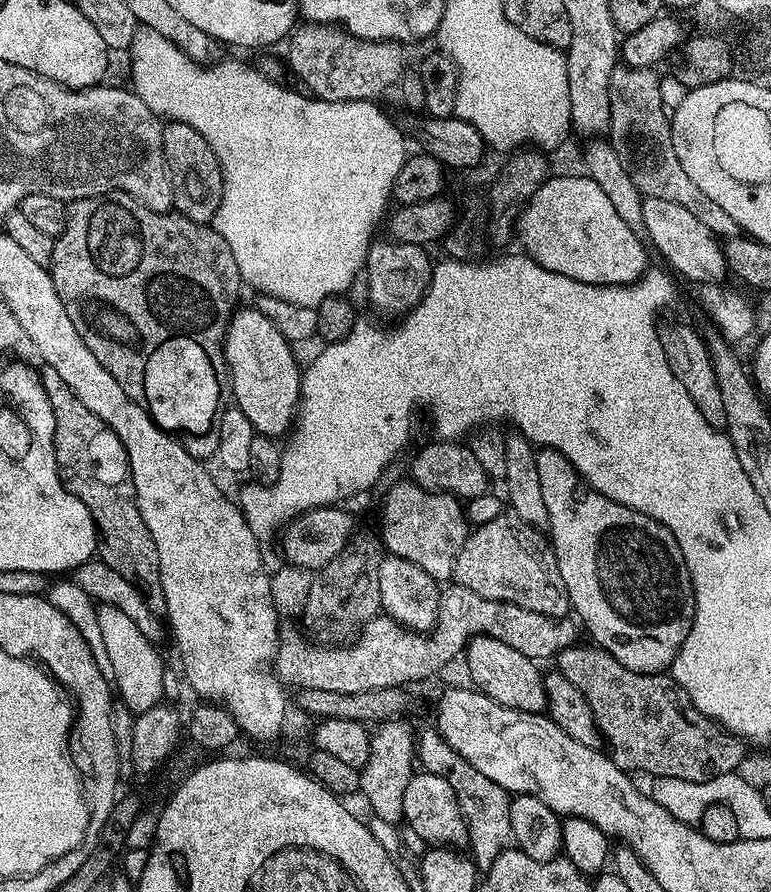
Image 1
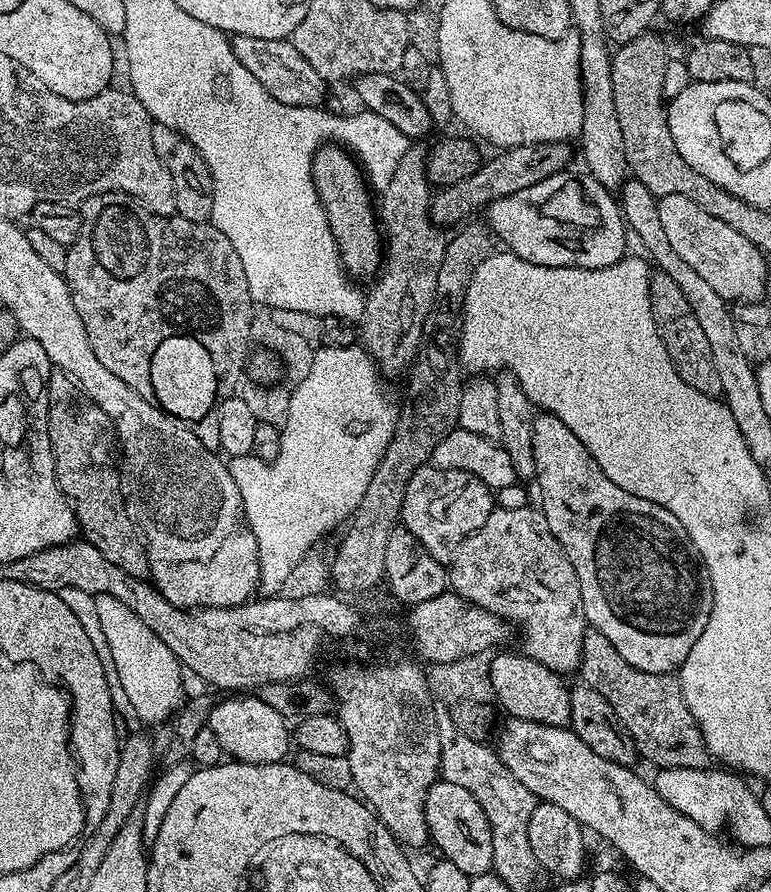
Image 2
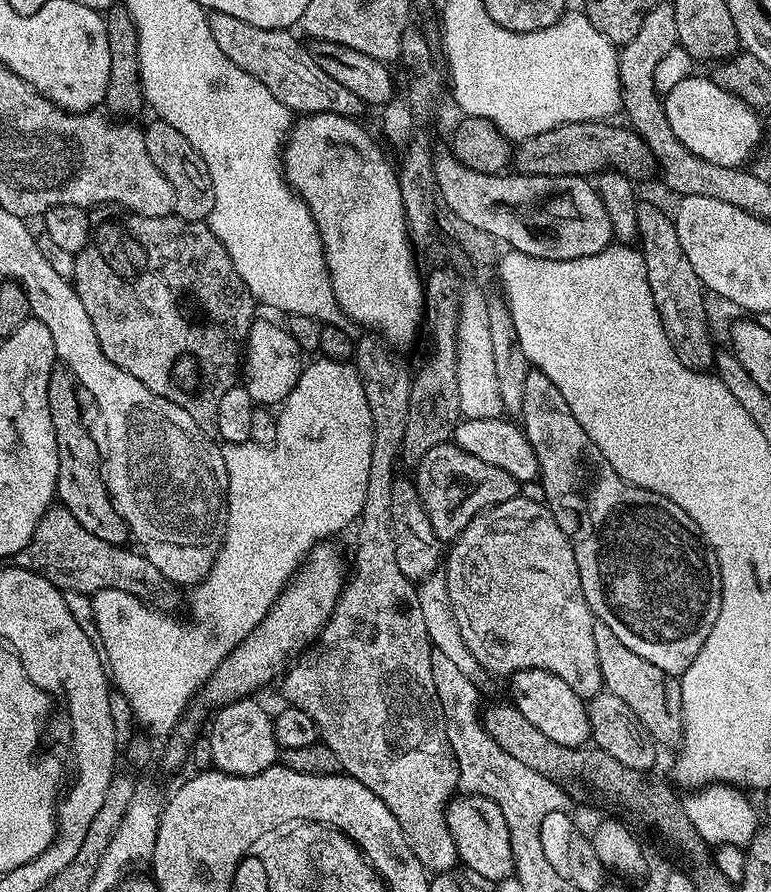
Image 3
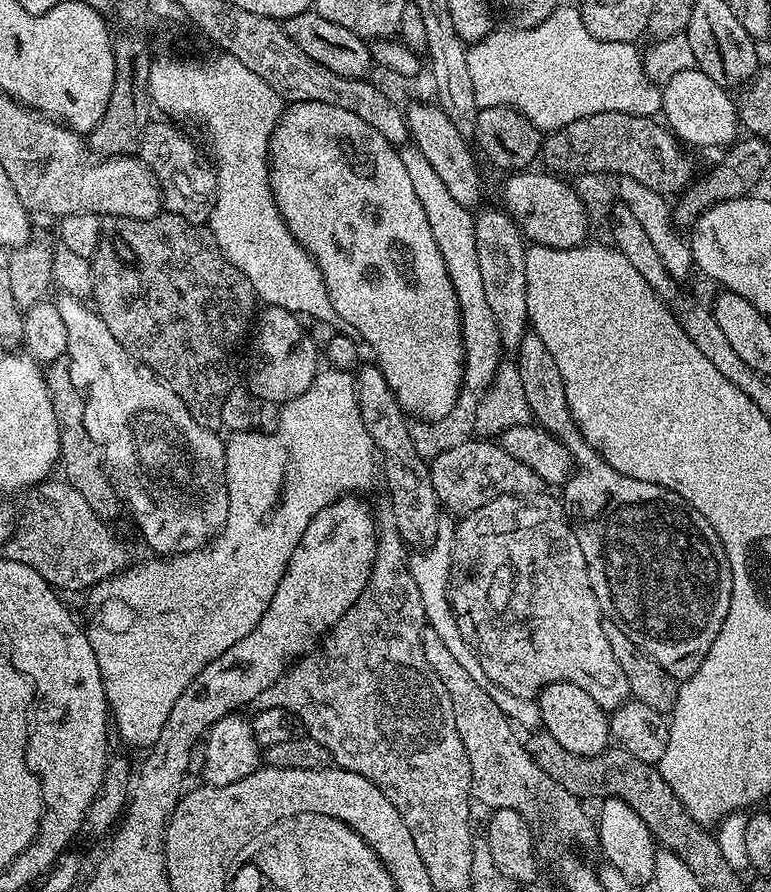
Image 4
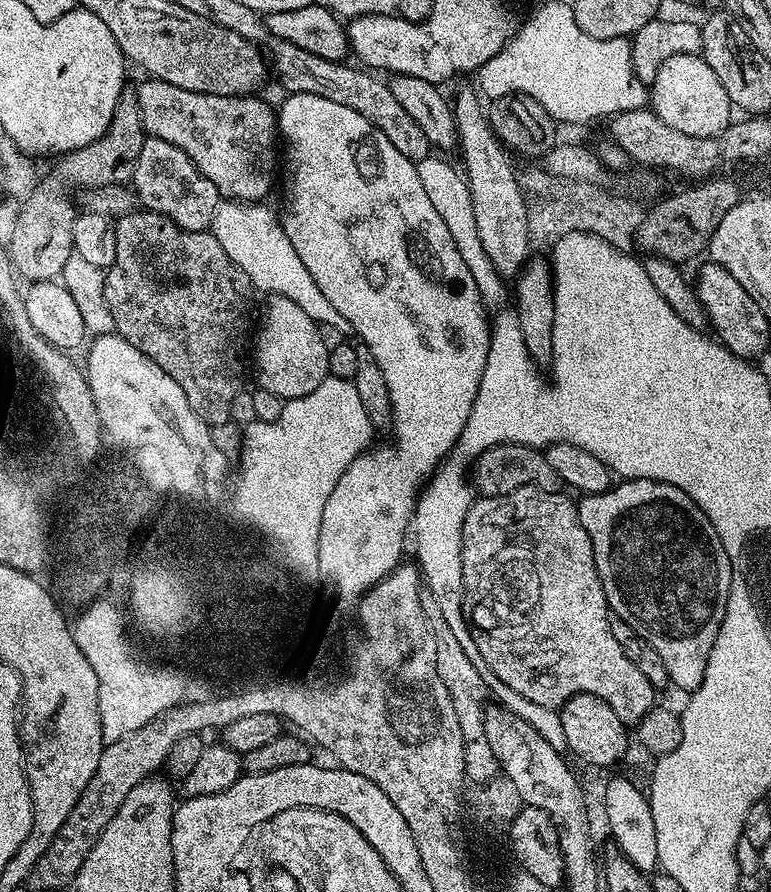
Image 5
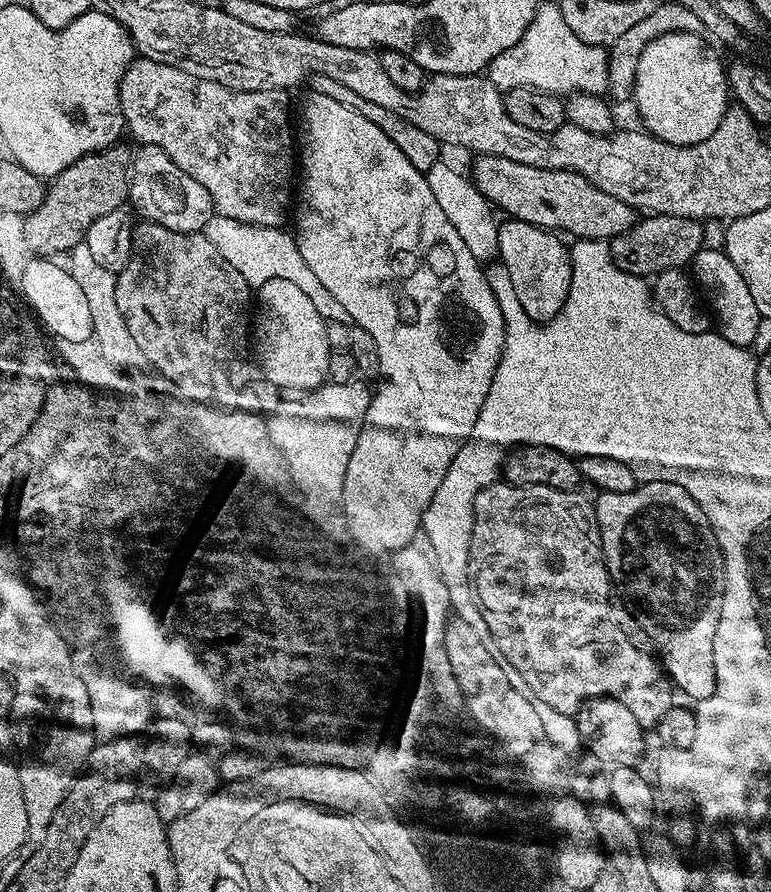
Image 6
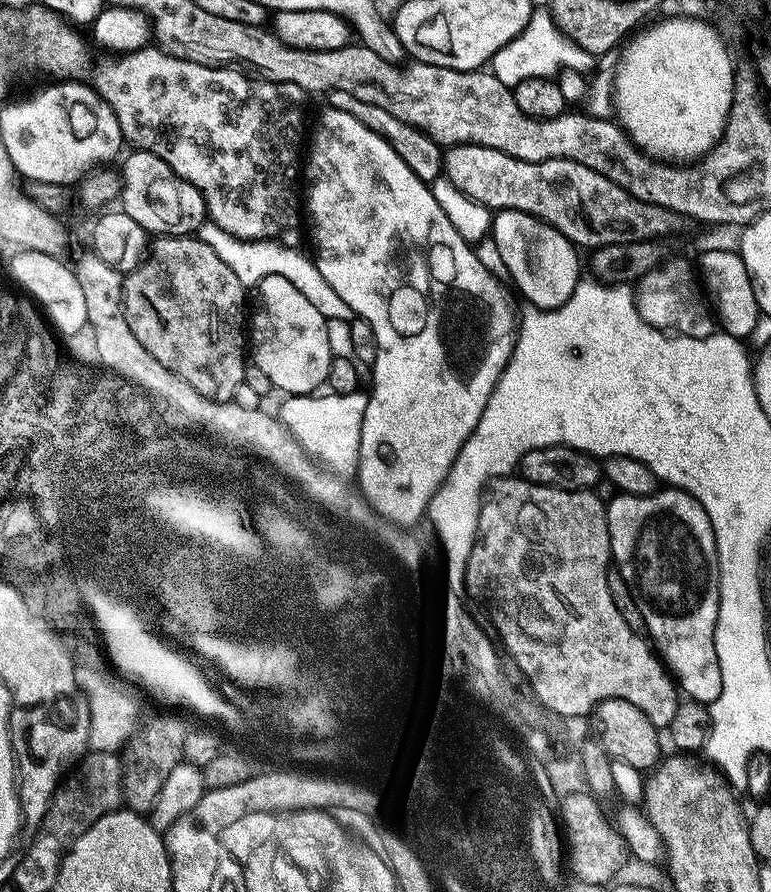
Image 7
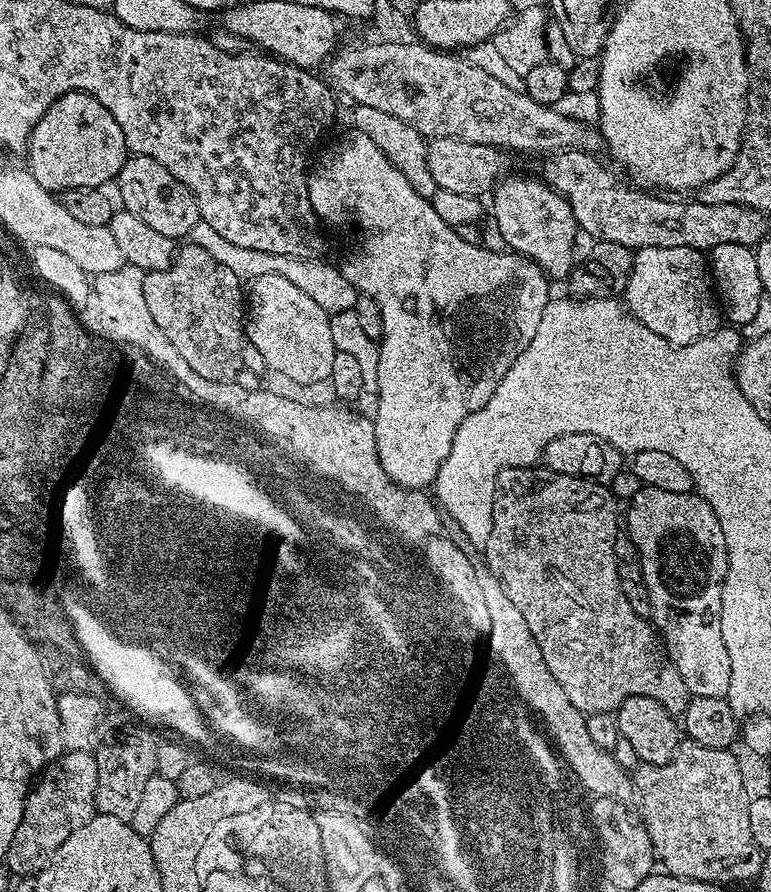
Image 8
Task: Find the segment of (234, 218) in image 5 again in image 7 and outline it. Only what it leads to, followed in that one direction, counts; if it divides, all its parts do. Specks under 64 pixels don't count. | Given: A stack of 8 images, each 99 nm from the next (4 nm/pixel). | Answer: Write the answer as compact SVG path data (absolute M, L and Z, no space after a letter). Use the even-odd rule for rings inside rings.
M205 222L198 235L202 242L206 242L206 246L210 246L210 250L214 250L214 254L218 254L218 258L222 258L222 262L226 262L226 266L230 266L230 270L234 270L234 274L238 274L238 282L245 286L259 286L262 278L278 274L278 278L290 278L291 284L310 301L310 306L314 306L314 310L318 310L318 314L322 314L325 320L353 319L354 313L350 306L346 306L346 302L342 302L342 298L338 298L338 293L330 287L330 282L326 282L326 278L318 274L315 259L308 257L307 260L298 249L287 248L284 245L287 243L280 240L243 240L234 234L226 234L222 226L211 222Z

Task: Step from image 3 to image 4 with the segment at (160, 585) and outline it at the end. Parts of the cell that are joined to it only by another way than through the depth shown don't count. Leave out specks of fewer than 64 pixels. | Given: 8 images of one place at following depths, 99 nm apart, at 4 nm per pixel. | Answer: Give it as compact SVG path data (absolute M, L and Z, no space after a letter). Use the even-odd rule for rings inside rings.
M63 478L54 479L44 479L23 497L24 509L19 509L12 535L7 539L12 543L10 560L38 570L57 590L83 593L129 567L128 552L72 484Z

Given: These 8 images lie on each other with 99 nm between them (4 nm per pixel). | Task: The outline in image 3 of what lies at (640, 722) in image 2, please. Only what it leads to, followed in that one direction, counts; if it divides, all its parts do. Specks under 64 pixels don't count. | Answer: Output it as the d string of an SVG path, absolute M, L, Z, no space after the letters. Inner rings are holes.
M599 622L594 626L594 646L598 650L598 666L602 670L603 687L613 692L642 722L642 726L652 735L657 745L679 745L684 730L682 710L682 694L680 682L675 676L667 676L654 662L646 662L646 658L638 658L630 646L625 646L614 635L610 626Z

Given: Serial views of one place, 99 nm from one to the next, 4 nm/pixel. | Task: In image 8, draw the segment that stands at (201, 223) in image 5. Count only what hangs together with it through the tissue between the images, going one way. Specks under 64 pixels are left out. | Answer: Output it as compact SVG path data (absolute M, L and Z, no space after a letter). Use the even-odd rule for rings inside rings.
M129 155L114 184L120 187L123 211L134 214L134 218L142 218L146 226L158 230L158 234L166 234L173 242L179 241L179 236L191 237L194 226L201 220L198 202L191 190L182 186L166 166L154 162L154 158Z

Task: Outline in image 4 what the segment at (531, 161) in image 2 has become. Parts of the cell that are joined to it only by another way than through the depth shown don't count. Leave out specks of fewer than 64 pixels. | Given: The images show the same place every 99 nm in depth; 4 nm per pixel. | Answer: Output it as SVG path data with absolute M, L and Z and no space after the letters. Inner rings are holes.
M621 112L594 114L556 129L541 143L539 155L548 159L557 168L555 171L565 177L577 178L587 172L629 176L668 198L671 192L684 192L694 175L691 162L684 160L683 154L676 149L677 137L663 123L656 122L651 116Z

